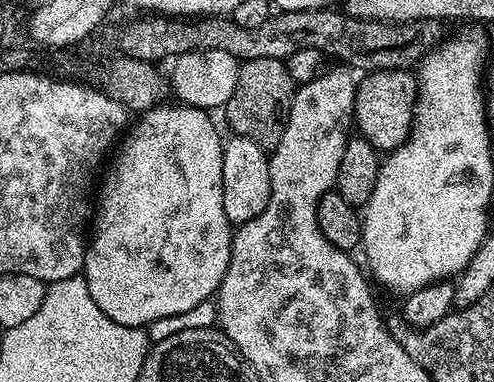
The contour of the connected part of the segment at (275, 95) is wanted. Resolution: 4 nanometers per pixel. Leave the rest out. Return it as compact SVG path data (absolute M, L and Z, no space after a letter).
M262 58L243 62L237 76L237 86L225 107L227 122L232 135L240 134L264 148L274 148L285 132L293 96L297 89L296 79L287 71L287 63L281 58Z

